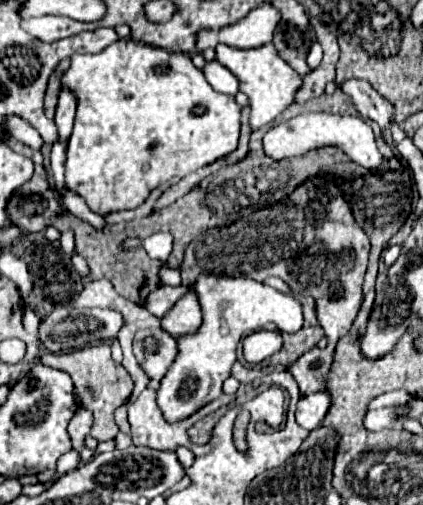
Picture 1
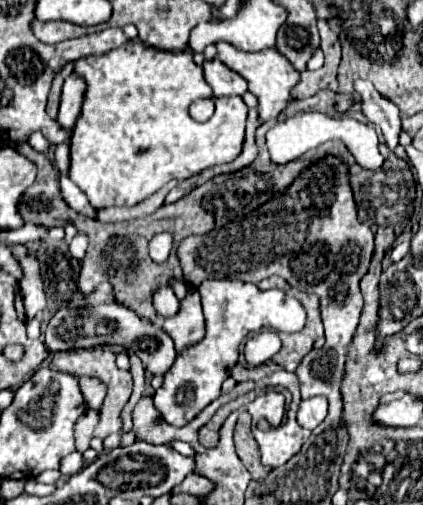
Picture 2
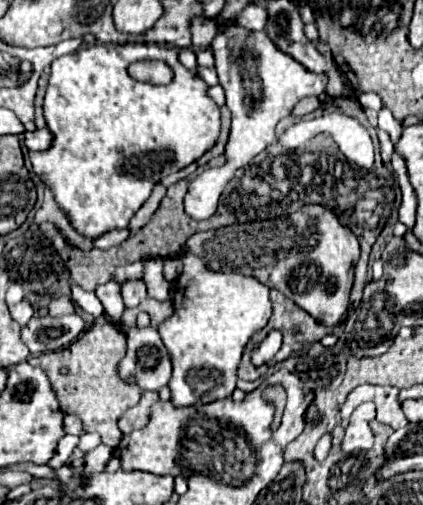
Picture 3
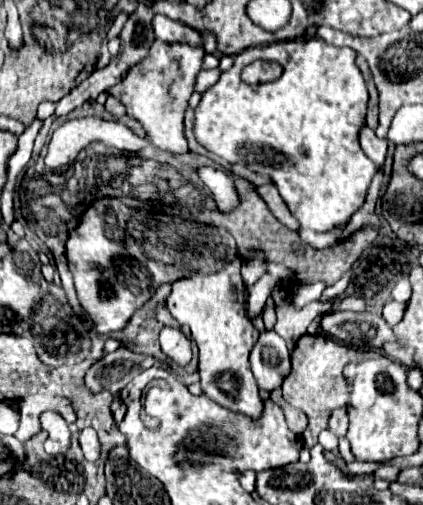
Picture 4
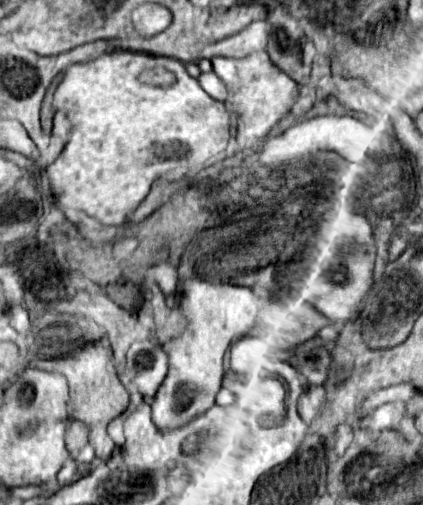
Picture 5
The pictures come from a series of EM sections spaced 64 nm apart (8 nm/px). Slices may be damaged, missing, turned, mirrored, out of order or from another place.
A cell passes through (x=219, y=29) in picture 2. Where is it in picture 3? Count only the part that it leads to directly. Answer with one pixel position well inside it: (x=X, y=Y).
(x=254, y=18)

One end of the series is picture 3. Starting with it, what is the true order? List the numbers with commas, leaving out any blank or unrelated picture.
3, 4, 5, 1, 2

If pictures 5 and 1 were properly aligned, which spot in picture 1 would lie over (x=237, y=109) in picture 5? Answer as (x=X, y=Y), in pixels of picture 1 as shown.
(x=242, y=100)

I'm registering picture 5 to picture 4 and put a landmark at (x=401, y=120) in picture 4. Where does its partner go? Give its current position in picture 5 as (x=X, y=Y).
(x=17, y=131)

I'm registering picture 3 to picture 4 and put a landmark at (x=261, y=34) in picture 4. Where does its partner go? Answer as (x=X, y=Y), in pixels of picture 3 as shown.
(x=150, y=34)

